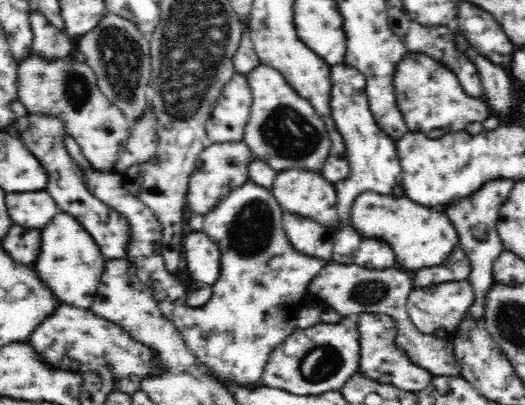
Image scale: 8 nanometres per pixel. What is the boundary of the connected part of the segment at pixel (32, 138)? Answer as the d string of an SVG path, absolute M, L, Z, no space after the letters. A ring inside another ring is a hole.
M29 114L28 129L19 135L31 154L39 160L47 173L44 188L57 203L60 211L74 216L93 237L99 250L106 258L127 258L127 240L129 240L129 223L116 210L111 209L89 193L85 181L75 167L71 155L63 142L65 132L63 123L57 117Z

